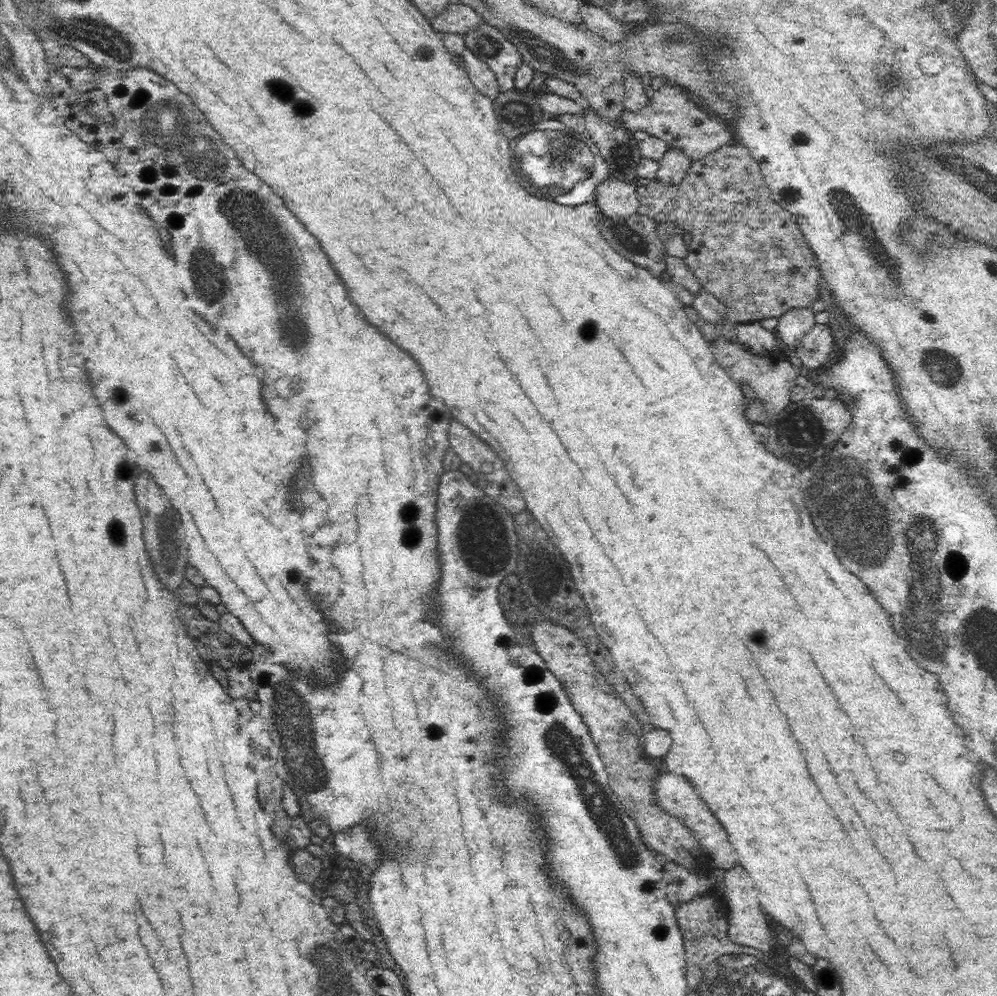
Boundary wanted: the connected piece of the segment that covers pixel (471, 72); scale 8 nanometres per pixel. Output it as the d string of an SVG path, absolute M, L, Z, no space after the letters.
M468 47L463 50L462 57L463 62L466 64L465 71L473 86L485 97L494 100L500 93L495 73L487 66L485 60L480 60L478 55L474 55L474 51L471 51Z

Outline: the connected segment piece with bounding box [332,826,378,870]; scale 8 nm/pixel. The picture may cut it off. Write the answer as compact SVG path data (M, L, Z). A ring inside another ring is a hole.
M358 826L335 833L334 846L341 856L347 856L350 860L364 862L370 866L370 870L376 870L378 850L370 844L368 834L364 834Z

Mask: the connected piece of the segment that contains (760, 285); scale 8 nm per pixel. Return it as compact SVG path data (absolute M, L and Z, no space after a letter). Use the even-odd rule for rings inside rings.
M724 146L720 147L714 152L710 152L700 158L700 160L692 161L686 176L682 178L678 184L664 184L659 180L649 181L644 187L638 188L638 198L640 199L640 214L648 216L654 219L655 224L676 224L680 225L684 229L684 234L688 238L688 266L690 270L697 277L697 280L701 284L702 288L709 293L714 295L722 304L725 306L727 320L732 324L746 323L751 321L760 321L763 318L774 317L779 319L784 312L791 308L804 308L809 307L812 303L819 299L818 297L818 283L821 280L820 269L818 263L816 263L816 257L810 249L810 245L804 239L802 231L796 223L794 217L785 209L782 208L775 200L772 200L771 192L768 190L767 184L765 183L764 175L761 173L760 165L752 158L750 151L746 146Z

